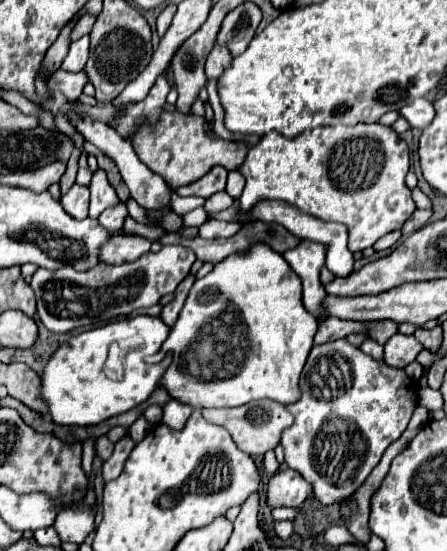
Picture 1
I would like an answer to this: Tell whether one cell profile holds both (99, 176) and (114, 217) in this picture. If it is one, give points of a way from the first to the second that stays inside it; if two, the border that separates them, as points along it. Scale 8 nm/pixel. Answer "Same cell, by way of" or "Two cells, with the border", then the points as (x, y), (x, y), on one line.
Two cells, with the border (98, 220), (98, 217), (106, 209), (109, 209), (110, 207), (113, 207), (114, 205), (117, 205), (119, 202), (121, 202)

